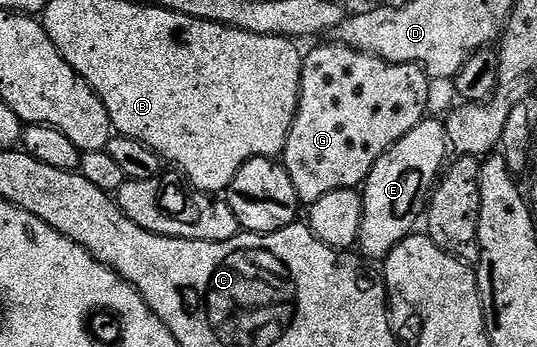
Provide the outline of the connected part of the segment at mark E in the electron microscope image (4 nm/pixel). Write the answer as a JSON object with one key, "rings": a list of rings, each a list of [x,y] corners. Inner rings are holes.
{"rings":[[[425,119],[418,122],[405,137],[398,139],[398,143],[391,145],[380,156],[378,163],[374,163],[368,180],[362,186],[363,209],[358,249],[365,258],[368,256],[376,263],[383,262],[393,247],[415,230],[412,228],[416,220],[425,216],[447,153],[450,153],[450,146],[444,121]]]}

